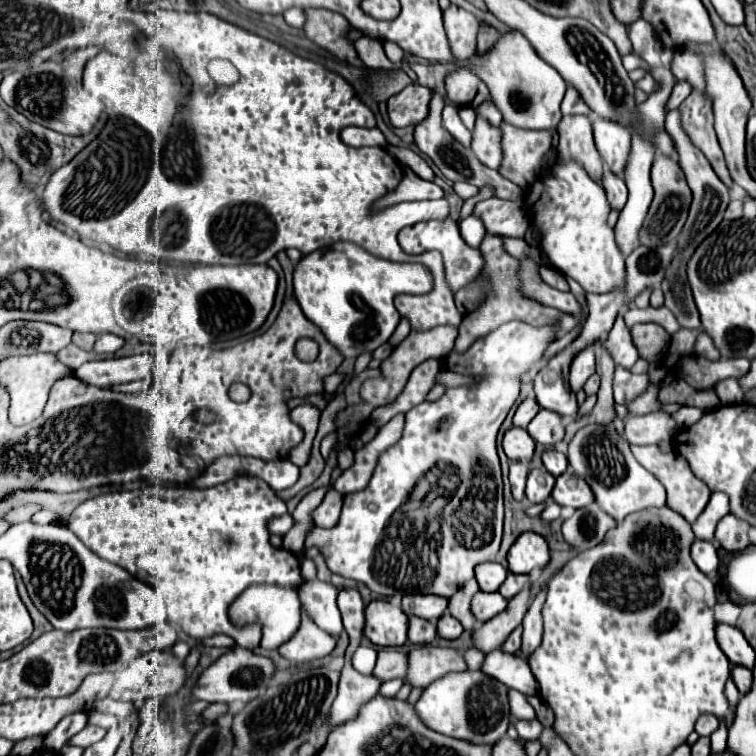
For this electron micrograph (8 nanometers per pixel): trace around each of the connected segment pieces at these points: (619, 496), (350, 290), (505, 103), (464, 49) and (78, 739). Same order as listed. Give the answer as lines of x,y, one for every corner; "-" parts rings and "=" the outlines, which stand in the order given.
596,423
582,427
568,445
568,461
574,467
574,473
592,487
598,505
608,515
614,515
616,521
646,507
660,509
666,505
662,483
634,459
628,441
612,427
=
338,241
326,251
304,255
294,269
294,295
304,315
322,329
344,357
374,351
390,339
400,321
394,307
398,293
424,294
431,289
432,277
422,265
392,263
366,253
366,249
350,241
=
520,31
504,33
488,55
478,57
470,63
474,65
478,77
488,85
492,99
496,107
502,111
506,123
520,129
536,131
558,127
562,119
560,103
566,91
566,81
554,67
550,67
546,61
538,57
538,53
532,49
528,39
=
450,5
444,11
444,29
446,37
450,39
450,51
454,51
456,61
464,61
474,53
478,27
478,17
466,9
=
90,725
90,727
82,729
78,735
74,735
74,737
68,741
68,745
80,745
80,747
88,747
88,745
98,743
100,739
104,739
104,735
106,735
106,729

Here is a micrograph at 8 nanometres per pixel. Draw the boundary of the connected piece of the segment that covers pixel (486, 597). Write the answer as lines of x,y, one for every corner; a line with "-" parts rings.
478,591
478,595
474,595
472,599
472,613
478,621
488,621
492,619
494,615
498,615
500,611
506,609
506,599
500,595
500,593
484,593
484,591

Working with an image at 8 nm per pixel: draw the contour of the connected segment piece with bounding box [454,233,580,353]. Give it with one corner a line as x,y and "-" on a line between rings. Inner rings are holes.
488,233
486,239
482,241
482,247
478,247
478,249
482,251
482,257
486,259
486,267
482,267
480,277
490,279
490,295
486,295
484,303
480,303
478,309
474,309
470,315
464,317
464,321
458,329
458,339
454,343
454,349
458,349
458,353
470,349
470,343
474,343
474,339
488,335
490,331
494,331
494,327
508,323
508,321
514,321
514,319
530,323
534,327
546,327
546,323
554,323
554,319
558,319
558,315
562,315
562,331
558,331
558,337
570,333
574,327
580,325
578,317
574,317
570,313
562,313
554,307
542,307
542,303
522,295
522,291
518,291
518,287
522,287
522,281
518,279
518,271
516,271
518,259
514,259
512,255
508,255
504,251
504,237

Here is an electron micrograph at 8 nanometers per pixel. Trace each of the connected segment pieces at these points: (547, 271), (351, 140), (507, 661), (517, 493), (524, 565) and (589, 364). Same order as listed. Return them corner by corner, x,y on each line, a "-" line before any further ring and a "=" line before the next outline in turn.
540,266
539,274
544,282
563,292
569,292
569,285
562,273
553,267
=
346,127
342,131
342,141
350,147
386,147
386,139
382,131
376,127
=
492,651
486,655
486,661
482,665
482,671
510,689
516,689
524,695
538,695
538,681
534,679
528,661
520,655
508,655
504,651
=
510,461
510,485
512,485
512,495
518,501
524,499
524,485
526,485
528,471
530,471
528,463
524,463
524,461
=
522,533
508,551
508,569
512,573
528,575
532,569
544,569
548,561
548,545
538,533
=
592,347
580,351
570,367
570,387
574,393
578,393
584,383
588,381
588,377
594,373
594,351

